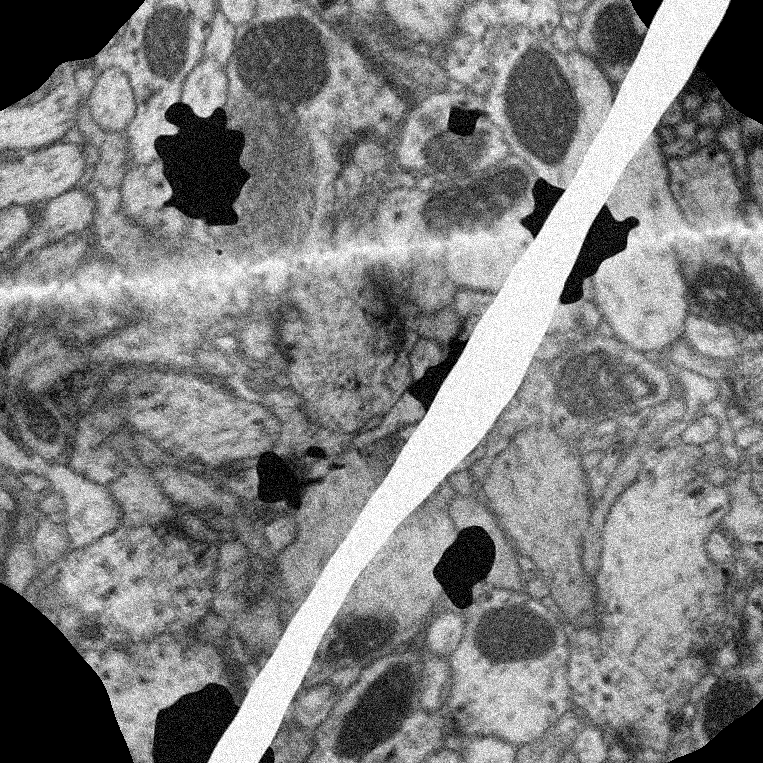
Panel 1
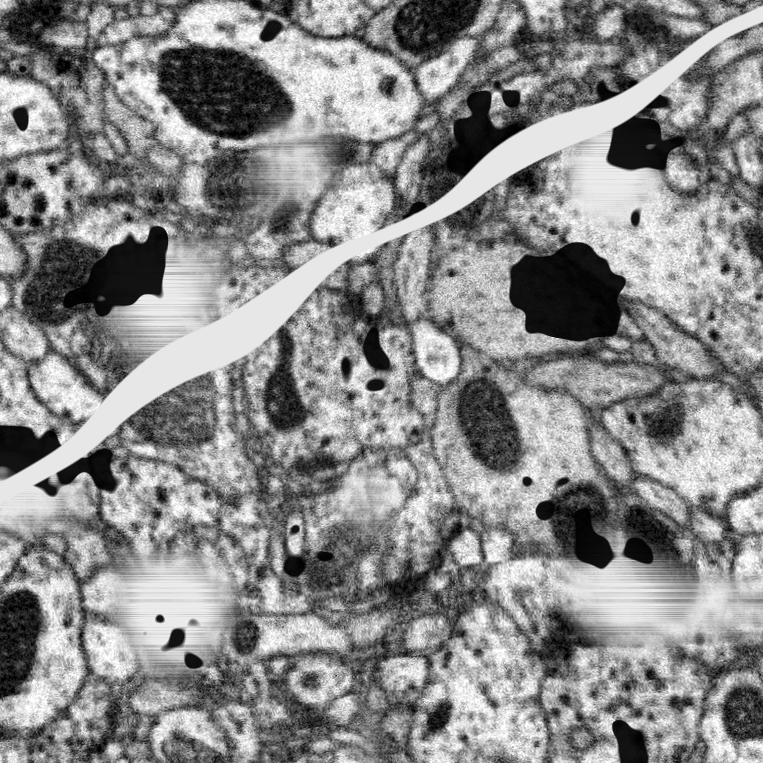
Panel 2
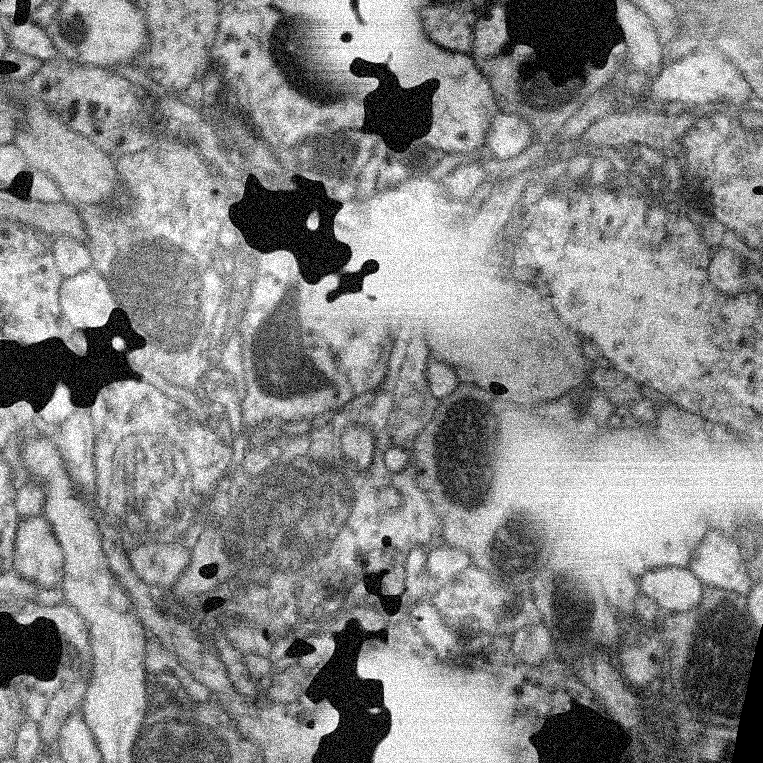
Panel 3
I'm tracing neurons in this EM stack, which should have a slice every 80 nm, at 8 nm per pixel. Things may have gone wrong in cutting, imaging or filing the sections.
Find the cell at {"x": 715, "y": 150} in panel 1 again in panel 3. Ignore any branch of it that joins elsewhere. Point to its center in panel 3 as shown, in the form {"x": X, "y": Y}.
{"x": 451, "y": 25}

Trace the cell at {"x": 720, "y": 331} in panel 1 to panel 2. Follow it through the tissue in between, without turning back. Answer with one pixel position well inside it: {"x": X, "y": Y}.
{"x": 437, "y": 75}

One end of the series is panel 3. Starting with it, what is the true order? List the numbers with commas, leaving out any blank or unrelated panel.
3, 2, 1

